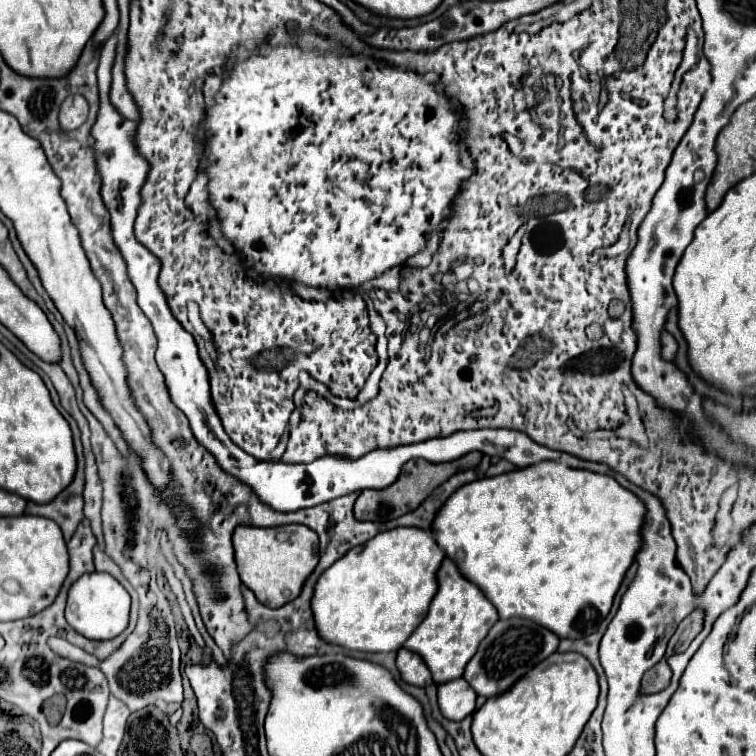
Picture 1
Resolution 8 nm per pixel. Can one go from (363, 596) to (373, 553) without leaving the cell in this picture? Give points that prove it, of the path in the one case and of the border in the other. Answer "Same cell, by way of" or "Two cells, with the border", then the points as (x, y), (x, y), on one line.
Same cell, by way of (371, 574)

